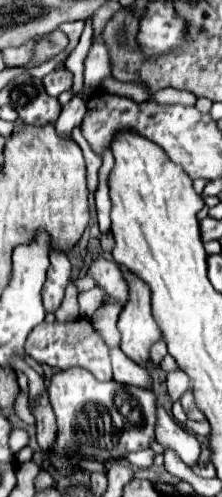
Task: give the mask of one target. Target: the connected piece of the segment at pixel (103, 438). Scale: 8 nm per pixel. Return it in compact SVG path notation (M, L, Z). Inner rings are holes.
M82 368L60 370L52 376L50 404L56 414L56 442L50 448L50 466L62 476L72 474L80 460L106 462L106 458L124 458L128 452L150 448L154 440L156 396L150 390L118 384L114 380L100 382Z

